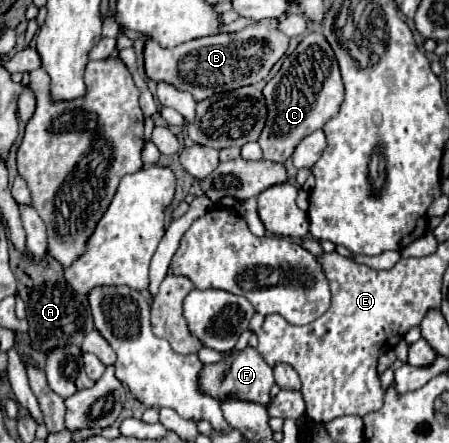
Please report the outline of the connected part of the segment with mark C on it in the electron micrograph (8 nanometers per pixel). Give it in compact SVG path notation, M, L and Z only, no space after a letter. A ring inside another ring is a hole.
M320 31L308 33L300 45L284 59L280 71L266 83L262 89L268 117L266 125L260 133L260 147L264 151L264 159L274 163L284 163L292 157L296 145L316 129L322 129L324 123L338 113L344 101L344 85L340 77L340 69L334 57L332 47L324 39Z

